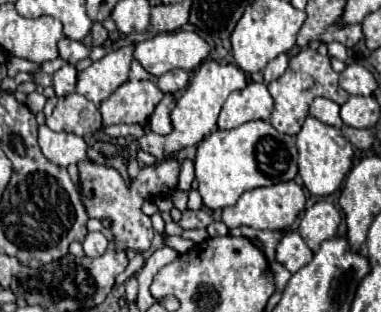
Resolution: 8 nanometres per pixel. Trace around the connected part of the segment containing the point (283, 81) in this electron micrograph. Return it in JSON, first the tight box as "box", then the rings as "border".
{"box":[268,49,349,135],"border":[[[302,49],[298,55],[294,55],[290,59],[290,65],[286,69],[286,73],[268,83],[268,91],[274,99],[274,109],[272,109],[272,117],[270,123],[272,127],[276,127],[276,131],[286,133],[286,135],[296,135],[308,115],[308,107],[314,101],[314,97],[328,97],[332,101],[343,105],[349,98],[349,94],[345,91],[340,91],[338,85],[338,73],[330,67],[330,57],[322,57],[316,49]]]}

